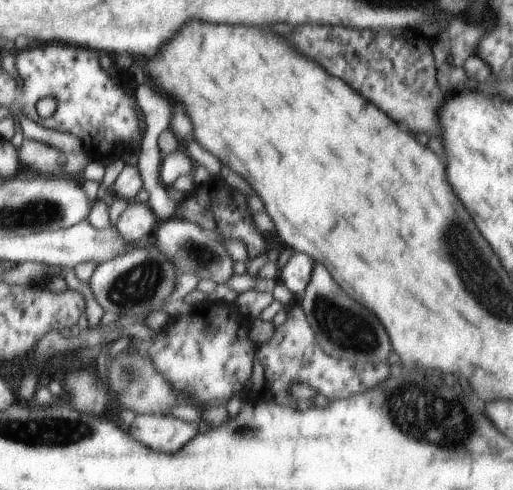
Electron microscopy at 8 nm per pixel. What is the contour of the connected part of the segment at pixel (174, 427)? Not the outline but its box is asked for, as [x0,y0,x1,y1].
[130,414,200,455]

